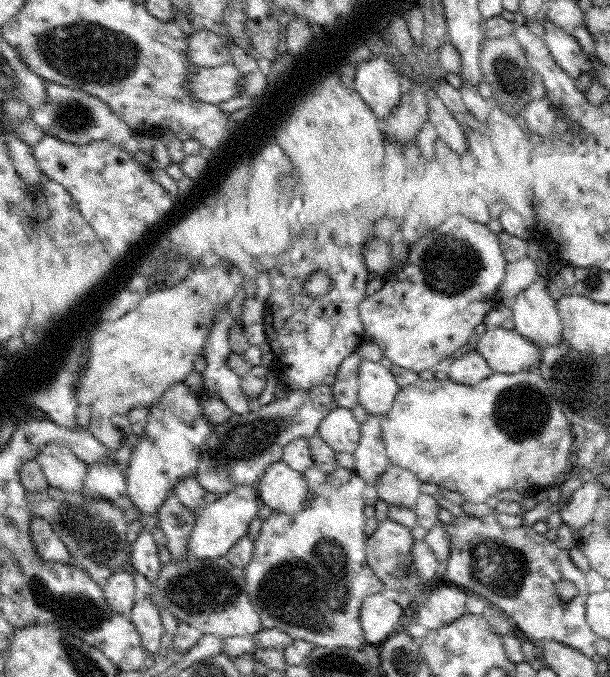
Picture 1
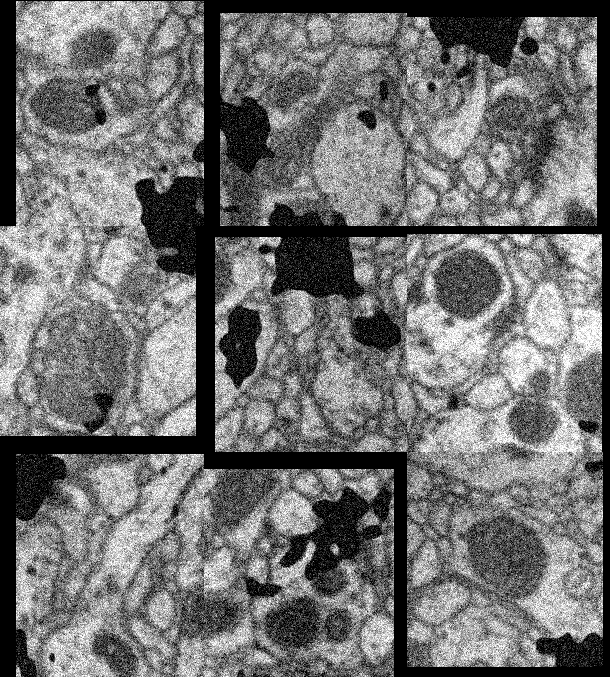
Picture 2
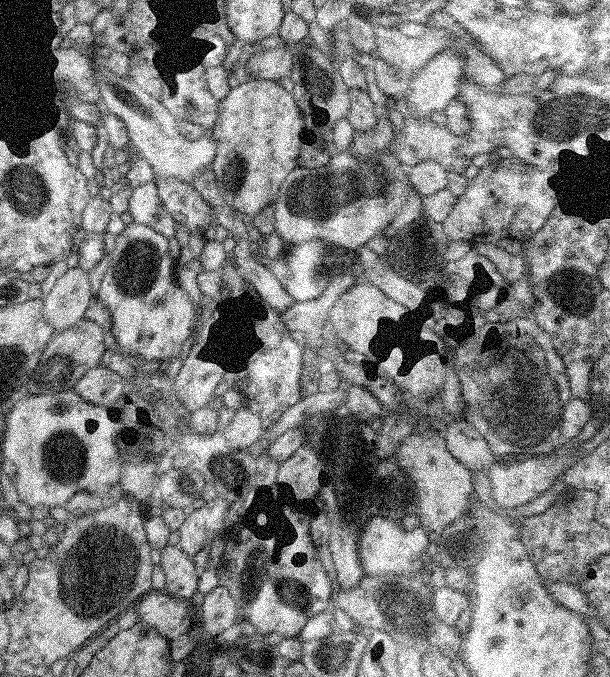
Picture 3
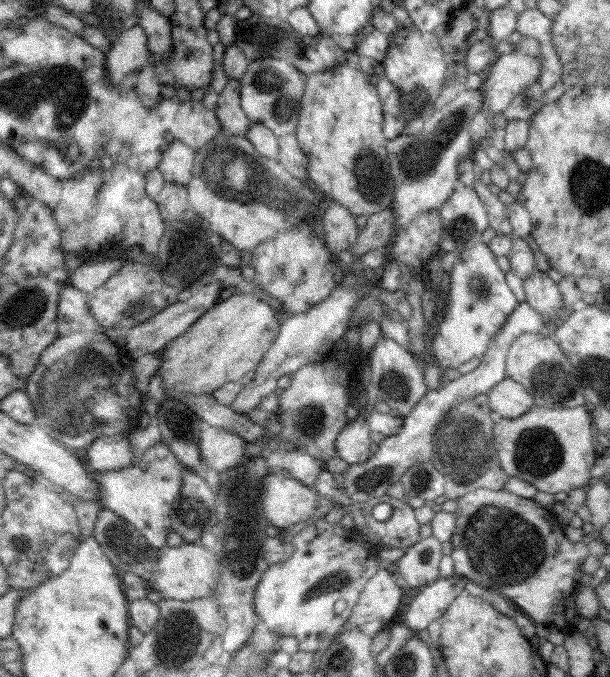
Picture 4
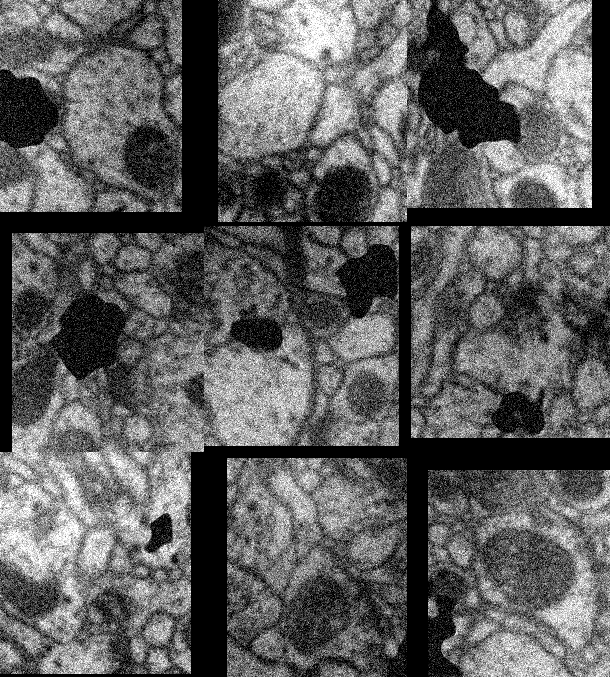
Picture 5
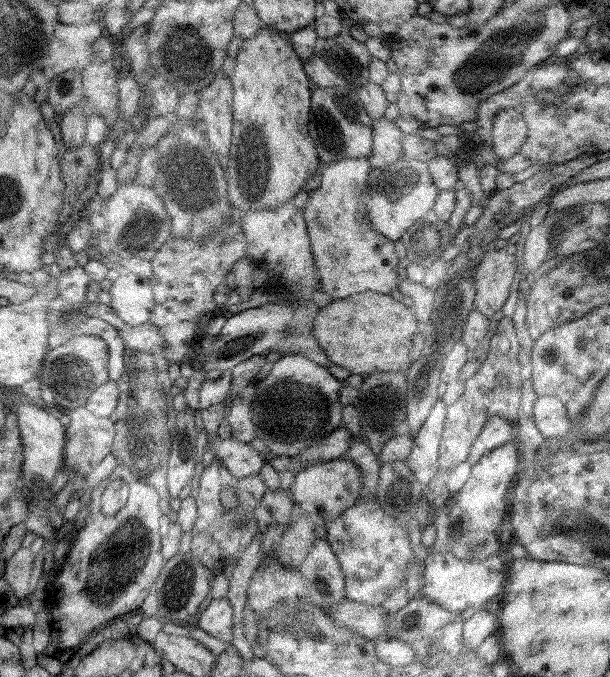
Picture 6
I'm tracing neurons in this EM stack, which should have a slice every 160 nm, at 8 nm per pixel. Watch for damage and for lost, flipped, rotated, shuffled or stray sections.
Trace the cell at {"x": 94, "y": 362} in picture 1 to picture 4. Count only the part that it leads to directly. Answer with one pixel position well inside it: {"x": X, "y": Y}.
{"x": 230, "y": 338}

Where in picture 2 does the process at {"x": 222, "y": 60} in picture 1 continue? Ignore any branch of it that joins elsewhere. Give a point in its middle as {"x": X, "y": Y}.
{"x": 172, "y": 30}

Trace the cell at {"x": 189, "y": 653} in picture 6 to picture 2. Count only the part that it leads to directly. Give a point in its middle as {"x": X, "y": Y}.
{"x": 443, "y": 599}

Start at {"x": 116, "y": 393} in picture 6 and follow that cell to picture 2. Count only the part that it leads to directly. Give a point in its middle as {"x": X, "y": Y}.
{"x": 492, "y": 391}

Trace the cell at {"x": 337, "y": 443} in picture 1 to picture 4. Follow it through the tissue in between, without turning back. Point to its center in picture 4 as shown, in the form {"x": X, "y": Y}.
{"x": 352, "y": 445}

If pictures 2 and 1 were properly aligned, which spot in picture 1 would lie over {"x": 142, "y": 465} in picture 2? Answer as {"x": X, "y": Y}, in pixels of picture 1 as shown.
{"x": 79, "y": 430}

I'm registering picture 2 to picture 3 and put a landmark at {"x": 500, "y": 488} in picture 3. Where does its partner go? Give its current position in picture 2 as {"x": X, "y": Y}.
{"x": 121, "y": 490}

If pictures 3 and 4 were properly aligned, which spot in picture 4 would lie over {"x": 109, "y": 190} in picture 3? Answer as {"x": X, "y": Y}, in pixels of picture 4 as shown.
{"x": 498, "y": 199}

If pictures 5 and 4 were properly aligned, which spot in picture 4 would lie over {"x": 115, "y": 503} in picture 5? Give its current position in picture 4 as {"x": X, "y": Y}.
{"x": 131, "y": 32}

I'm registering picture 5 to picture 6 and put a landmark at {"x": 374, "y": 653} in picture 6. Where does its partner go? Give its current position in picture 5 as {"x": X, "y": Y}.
{"x": 432, "y": 385}

